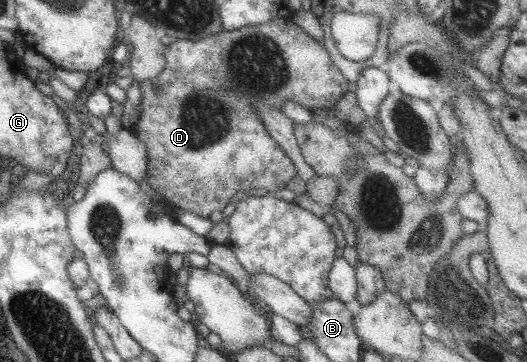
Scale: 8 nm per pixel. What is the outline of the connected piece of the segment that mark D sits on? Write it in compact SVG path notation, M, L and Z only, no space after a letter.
M282 16L264 24L220 30L198 40L173 39L164 47L163 56L165 66L155 82L139 83L140 115L131 131L146 145L146 183L162 196L167 207L188 209L202 218L208 218L213 210L221 211L238 190L273 193L285 188L286 182L297 174L292 161L264 130L254 102L266 102L278 111L286 100L309 111L331 110L353 86L332 64L321 42Z

